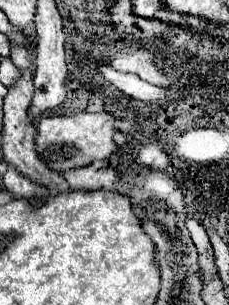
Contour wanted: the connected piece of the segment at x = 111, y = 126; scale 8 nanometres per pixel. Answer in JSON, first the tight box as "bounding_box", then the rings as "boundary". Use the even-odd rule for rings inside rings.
{"bounding_box":[37,113,115,171],"boundary":[[[77,113],[73,117],[43,117],[37,123],[37,155],[53,171],[85,167],[93,159],[107,159],[115,151],[115,115],[111,113]]]}

